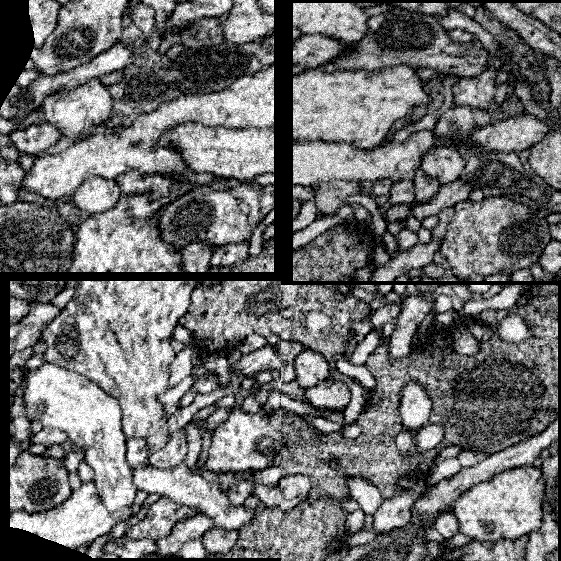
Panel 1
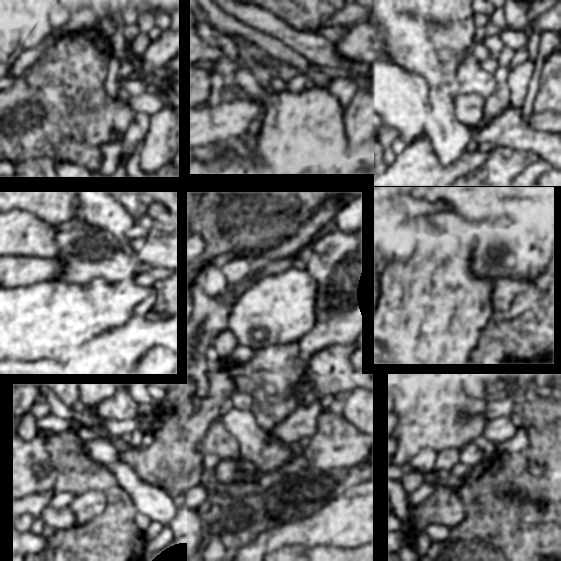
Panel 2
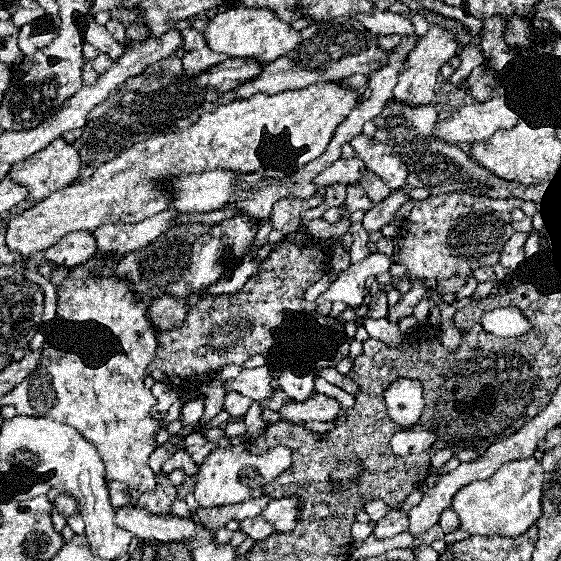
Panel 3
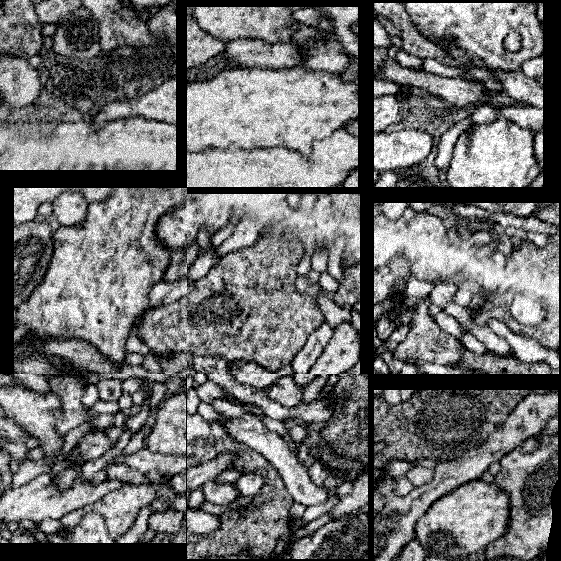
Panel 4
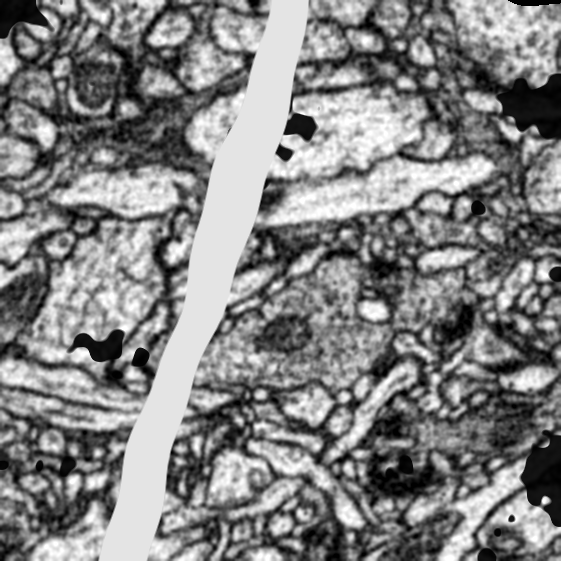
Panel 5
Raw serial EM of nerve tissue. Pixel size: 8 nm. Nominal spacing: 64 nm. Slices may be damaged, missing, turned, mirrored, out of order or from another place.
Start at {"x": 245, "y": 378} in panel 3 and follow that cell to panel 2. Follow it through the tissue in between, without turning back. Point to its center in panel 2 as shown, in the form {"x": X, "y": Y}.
{"x": 19, "y": 400}

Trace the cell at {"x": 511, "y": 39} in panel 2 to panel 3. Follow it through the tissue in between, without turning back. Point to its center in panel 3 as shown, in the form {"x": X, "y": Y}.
{"x": 192, "y": 413}

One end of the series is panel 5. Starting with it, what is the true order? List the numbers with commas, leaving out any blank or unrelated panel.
5, 4, 2, 1, 3

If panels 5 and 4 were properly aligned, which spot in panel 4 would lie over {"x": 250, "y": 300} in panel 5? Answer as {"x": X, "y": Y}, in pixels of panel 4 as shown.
{"x": 192, "y": 272}

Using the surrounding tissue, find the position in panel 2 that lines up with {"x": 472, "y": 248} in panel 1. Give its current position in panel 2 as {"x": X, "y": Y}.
{"x": 416, "y": 430}

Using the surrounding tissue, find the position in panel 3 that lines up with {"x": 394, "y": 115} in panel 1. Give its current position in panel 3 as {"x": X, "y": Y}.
{"x": 339, "y": 126}

